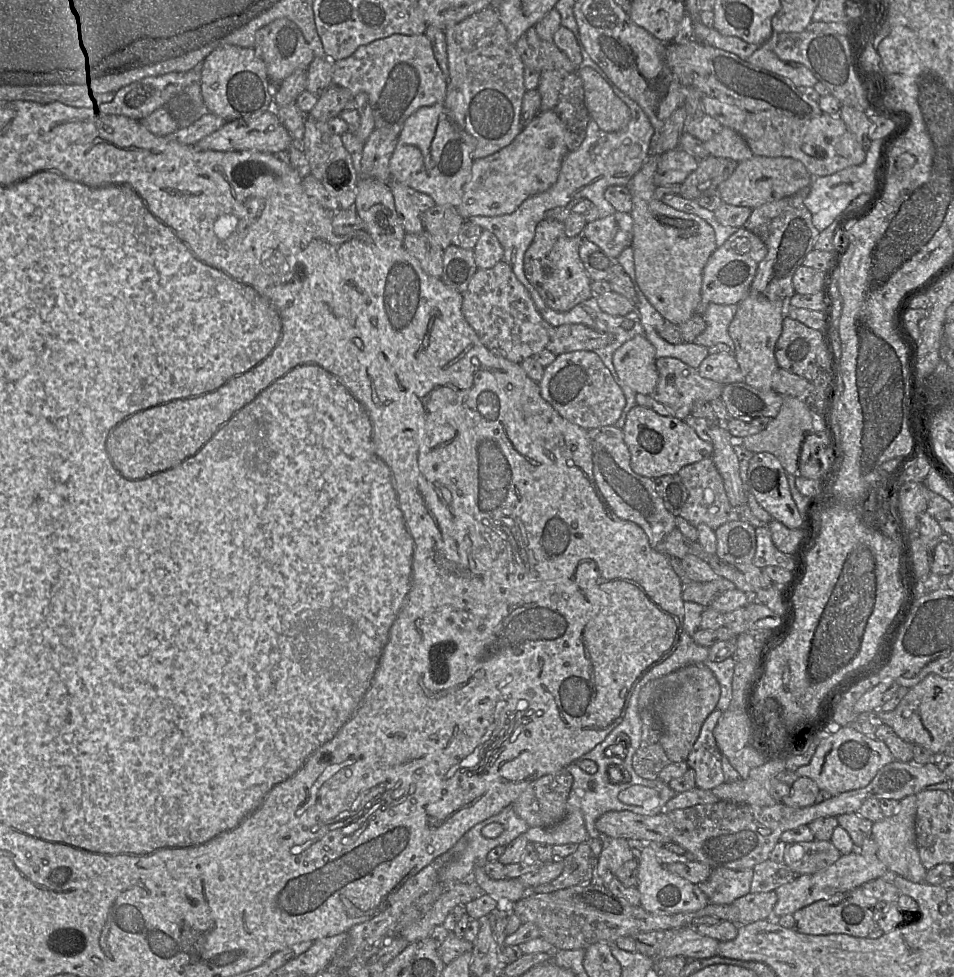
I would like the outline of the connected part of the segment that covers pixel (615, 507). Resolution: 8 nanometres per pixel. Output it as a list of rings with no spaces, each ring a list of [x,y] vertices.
[[[615,425],[602,426],[587,431],[593,460],[593,474],[600,493],[615,515],[639,525],[646,533],[649,544],[661,551],[661,542],[676,528],[675,518],[654,489],[653,479],[635,473],[631,468],[630,451],[624,441],[623,431]]]

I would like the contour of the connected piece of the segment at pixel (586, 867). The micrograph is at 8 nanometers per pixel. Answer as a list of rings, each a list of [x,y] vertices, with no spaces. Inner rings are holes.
[[[604,837],[590,838],[579,844],[574,853],[563,859],[563,871],[556,879],[547,884],[527,887],[525,896],[547,894],[595,881],[595,871],[605,840]]]

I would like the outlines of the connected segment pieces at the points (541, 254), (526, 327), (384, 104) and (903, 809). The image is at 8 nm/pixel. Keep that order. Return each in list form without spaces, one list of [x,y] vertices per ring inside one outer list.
[[[554,219],[542,220],[536,226],[533,241],[524,254],[523,269],[527,280],[550,309],[566,312],[594,296],[590,288],[592,280],[579,256],[582,238],[582,235],[568,237],[564,223]]]
[[[504,261],[490,269],[477,269],[462,297],[463,316],[480,341],[507,360],[521,363],[546,348],[553,336],[555,327],[543,319],[527,289]]]
[[[393,34],[362,45],[349,57],[334,62],[333,84],[348,89],[353,95],[364,92],[374,117],[375,128],[387,136],[399,136],[405,121],[419,108],[445,102],[447,83],[428,37],[425,34]]]
[[[910,795],[899,801],[897,812],[891,817],[884,817],[872,826],[872,838],[878,845],[877,857],[898,876],[914,883],[925,880],[926,868],[922,865],[915,836],[915,819],[917,813],[917,797]]]

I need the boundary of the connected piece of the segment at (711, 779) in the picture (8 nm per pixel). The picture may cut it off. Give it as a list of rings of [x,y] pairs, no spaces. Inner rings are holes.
[[[715,709],[707,717],[686,760],[689,768],[695,771],[696,787],[704,790],[712,790],[725,783],[722,753],[714,737],[714,728],[722,713]]]

